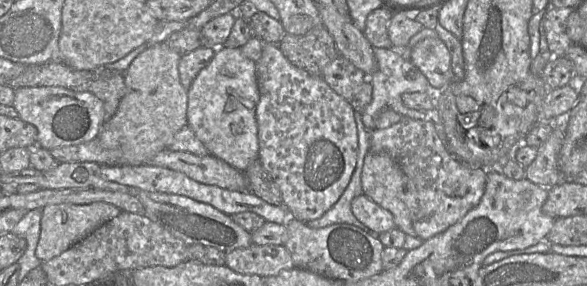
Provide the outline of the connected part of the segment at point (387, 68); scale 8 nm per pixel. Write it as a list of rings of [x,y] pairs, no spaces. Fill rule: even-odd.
[[[423,27],[410,39],[405,49],[396,50],[393,48],[373,48],[375,57],[378,62],[378,69],[368,77],[368,80],[372,84],[372,99],[369,105],[362,112],[363,124],[369,132],[371,132],[375,128],[375,121],[379,114],[387,108],[390,108],[400,115],[414,120],[425,121],[430,119],[430,114],[432,112],[413,110],[405,107],[402,103],[402,95],[404,93],[426,92],[431,94],[433,96],[433,99],[435,100],[437,93],[441,91],[433,88],[428,82],[427,78],[416,67],[414,67],[409,60],[411,49],[419,41],[427,37],[437,37],[435,30]],[[408,71],[413,71],[415,73],[414,80],[407,79]]]

